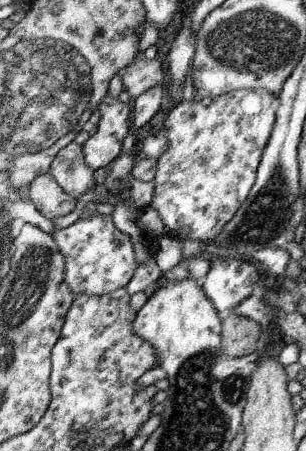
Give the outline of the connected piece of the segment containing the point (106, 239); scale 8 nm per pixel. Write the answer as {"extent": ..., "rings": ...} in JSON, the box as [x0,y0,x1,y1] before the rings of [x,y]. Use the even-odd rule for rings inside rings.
{"extent":[52,215,137,297],"rings":[[[111,215],[75,221],[67,228],[56,228],[52,235],[64,253],[64,279],[74,294],[87,293],[100,297],[102,294],[113,293],[121,287],[126,287],[135,274],[137,262],[133,244],[129,242],[130,236],[115,225]]]}

